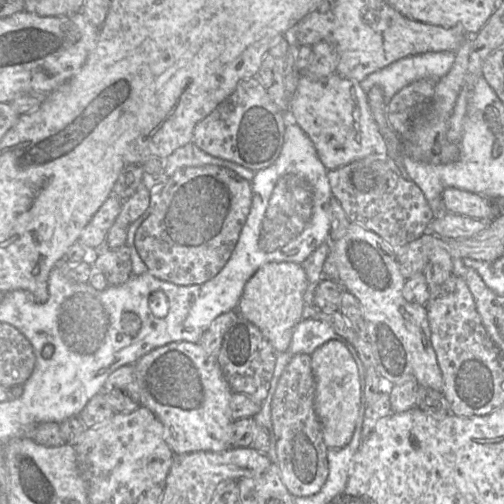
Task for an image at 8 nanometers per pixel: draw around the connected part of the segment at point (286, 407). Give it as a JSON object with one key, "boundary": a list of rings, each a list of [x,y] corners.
{"boundary":[[[311,355],[293,356],[279,379],[271,405],[277,465],[281,480],[293,497],[316,494],[321,490],[329,474],[328,447],[324,443],[322,425],[314,408],[315,391]]]}

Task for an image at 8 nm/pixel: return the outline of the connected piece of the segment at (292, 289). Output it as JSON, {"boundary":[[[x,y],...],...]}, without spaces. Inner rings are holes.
{"boundary":[[[266,263],[245,284],[238,304],[238,313],[259,328],[277,353],[285,352],[290,345],[294,329],[303,319],[307,287],[307,275],[301,264]]]}

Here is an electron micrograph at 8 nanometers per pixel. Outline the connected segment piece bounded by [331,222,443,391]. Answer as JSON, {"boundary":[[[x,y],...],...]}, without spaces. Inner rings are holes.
{"boundary":[[[351,222],[345,235],[331,244],[340,282],[344,290],[354,295],[361,305],[367,339],[371,344],[376,370],[382,377],[382,381],[387,386],[395,386],[409,380],[416,380],[420,386],[443,391],[443,377],[431,343],[431,330],[425,305],[408,302],[403,297],[402,290],[407,280],[400,272],[394,252],[376,233]]]}

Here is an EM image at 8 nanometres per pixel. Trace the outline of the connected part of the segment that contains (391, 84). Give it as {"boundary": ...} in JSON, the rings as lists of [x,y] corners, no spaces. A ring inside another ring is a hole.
{"boundary":[[[453,51],[426,52],[404,57],[387,67],[369,74],[359,84],[368,92],[373,86],[381,88],[385,104],[403,87],[422,79],[438,81],[455,61]]]}

